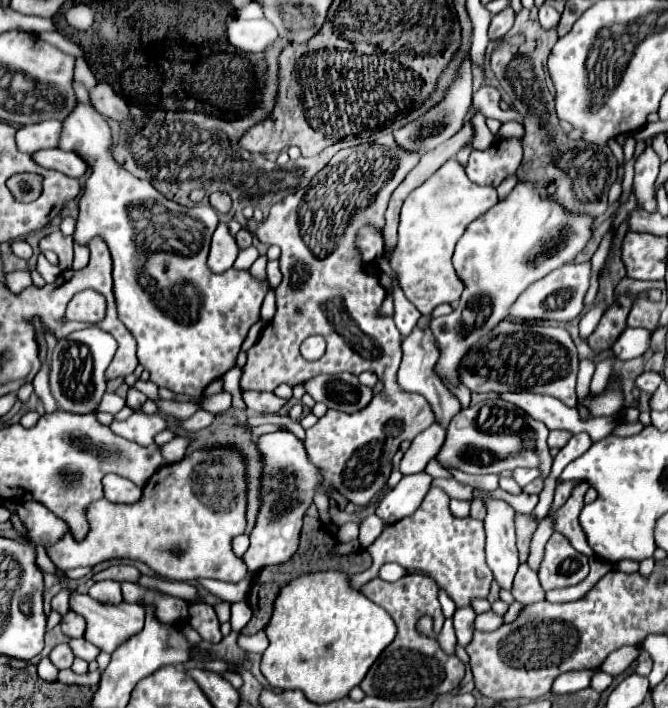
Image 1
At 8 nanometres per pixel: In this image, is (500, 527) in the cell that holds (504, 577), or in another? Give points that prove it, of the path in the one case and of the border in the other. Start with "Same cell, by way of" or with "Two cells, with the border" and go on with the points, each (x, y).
Same cell, by way of (501, 577), (501, 565)

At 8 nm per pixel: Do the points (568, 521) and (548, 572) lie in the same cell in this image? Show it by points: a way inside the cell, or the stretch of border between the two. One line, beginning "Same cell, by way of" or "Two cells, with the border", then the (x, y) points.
Two cells, with the border (554, 531), (567, 536), (571, 545), (589, 559)

